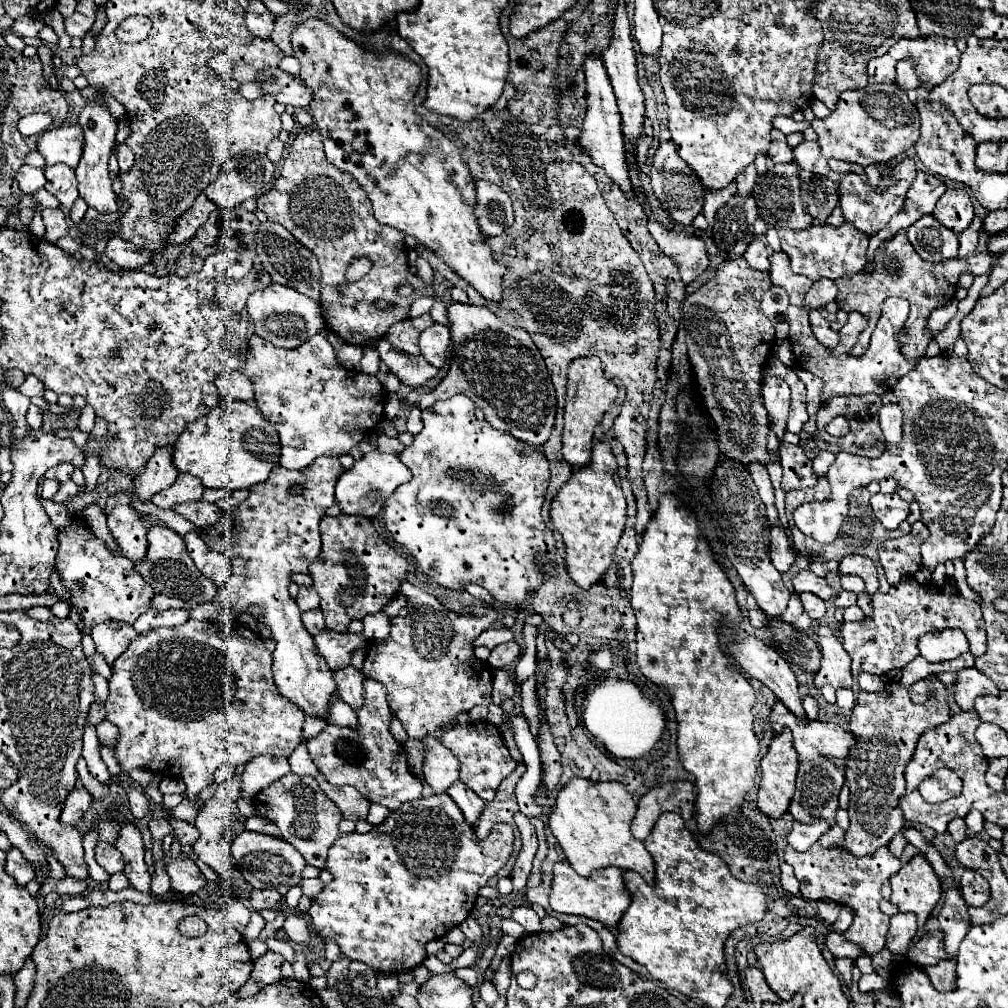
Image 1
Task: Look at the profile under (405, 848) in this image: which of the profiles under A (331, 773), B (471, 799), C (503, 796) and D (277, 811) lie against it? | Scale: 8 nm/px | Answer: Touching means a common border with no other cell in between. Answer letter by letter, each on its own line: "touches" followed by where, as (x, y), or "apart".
A: touches (405, 802)
B: touches (461, 811)
C: touches (491, 829)
D: touches (328, 850)

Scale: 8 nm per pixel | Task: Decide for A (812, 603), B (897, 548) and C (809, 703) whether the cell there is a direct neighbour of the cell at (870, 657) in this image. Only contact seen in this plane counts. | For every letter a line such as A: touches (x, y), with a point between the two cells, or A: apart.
A: apart
B: touches (901, 579)
C: apart

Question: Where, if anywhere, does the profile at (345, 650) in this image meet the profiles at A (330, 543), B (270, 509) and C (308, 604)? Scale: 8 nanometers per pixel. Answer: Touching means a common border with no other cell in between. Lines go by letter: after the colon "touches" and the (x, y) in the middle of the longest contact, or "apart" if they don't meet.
A: touches (336, 630)
B: touches (321, 655)
C: apart

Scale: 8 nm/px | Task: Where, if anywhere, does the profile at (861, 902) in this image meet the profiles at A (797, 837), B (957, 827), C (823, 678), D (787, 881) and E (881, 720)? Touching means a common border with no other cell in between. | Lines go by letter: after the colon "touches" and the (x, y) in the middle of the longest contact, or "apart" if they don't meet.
A: touches (799, 850)
B: apart
C: apart
D: touches (795, 876)
E: touches (864, 855)

